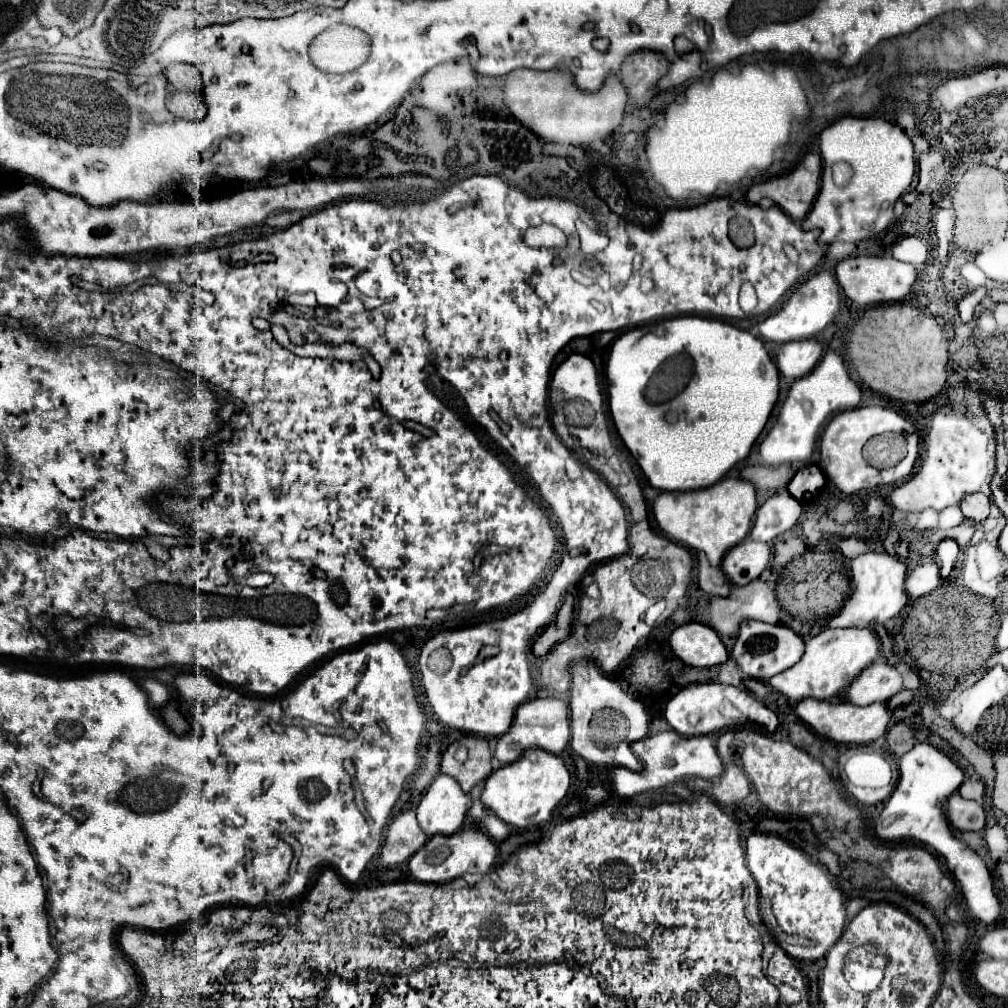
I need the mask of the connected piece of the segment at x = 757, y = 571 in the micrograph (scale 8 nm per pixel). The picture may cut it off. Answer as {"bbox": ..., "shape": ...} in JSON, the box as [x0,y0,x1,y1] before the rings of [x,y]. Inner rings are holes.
{"bbox":[722,538,772,586],"shape":[[[746,538],[726,552],[722,560],[722,572],[728,576],[732,584],[744,586],[762,574],[762,570],[770,564],[770,556],[772,556],[770,544]]]}

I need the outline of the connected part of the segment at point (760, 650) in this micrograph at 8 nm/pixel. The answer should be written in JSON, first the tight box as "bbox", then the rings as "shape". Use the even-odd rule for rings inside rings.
{"bbox":[732,620,804,680],"shape":[[[744,620],[740,624],[740,634],[732,648],[732,660],[746,676],[756,680],[768,680],[774,674],[780,674],[782,670],[794,666],[802,658],[802,654],[804,654],[804,642],[796,632],[792,632],[788,626],[766,624],[758,620]]]}

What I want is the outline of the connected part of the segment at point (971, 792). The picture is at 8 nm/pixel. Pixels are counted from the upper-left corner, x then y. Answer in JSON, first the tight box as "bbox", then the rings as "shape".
{"bbox":[958,780,984,800],"shape":[[[966,780],[960,788],[958,788],[958,794],[962,798],[968,798],[968,800],[982,800],[984,796],[984,782],[982,780]]]}

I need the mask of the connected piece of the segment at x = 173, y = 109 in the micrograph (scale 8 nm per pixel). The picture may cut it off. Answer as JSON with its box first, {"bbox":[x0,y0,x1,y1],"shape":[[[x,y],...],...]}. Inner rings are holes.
{"bbox":[166,92,206,122],"shape":[[[176,92],[166,98],[166,108],[172,116],[198,122],[206,116],[206,104],[194,92]]]}

